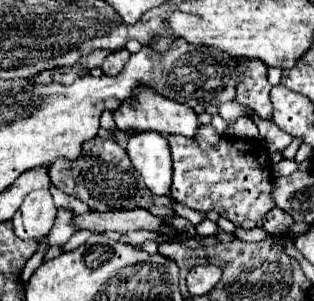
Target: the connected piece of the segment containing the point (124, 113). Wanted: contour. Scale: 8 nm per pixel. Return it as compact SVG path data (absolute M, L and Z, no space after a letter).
M136 87L134 89L134 97L128 99L128 103L124 103L116 113L114 113L114 121L116 121L116 127L120 133L126 133L126 135L136 135L136 133L144 133L144 131L156 131L164 137L170 137L170 135L182 135L182 137L188 137L188 139L194 139L196 133L198 133L198 115L182 105L182 103L176 103L172 99L166 99L162 95L158 95L156 91L150 91L148 87Z

